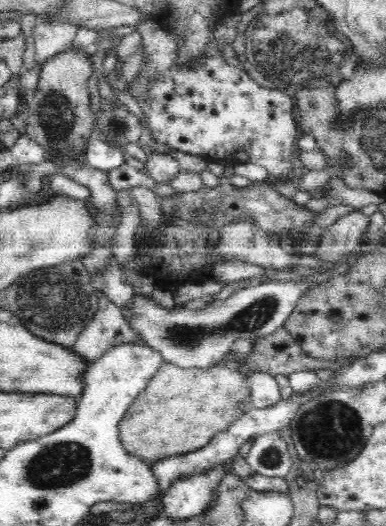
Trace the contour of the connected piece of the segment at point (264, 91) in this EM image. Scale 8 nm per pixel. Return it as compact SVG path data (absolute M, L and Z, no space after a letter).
M210 35L210 41L203 47L201 58L177 62L169 67L169 72L161 70L152 75L151 59L147 48L143 46L119 62L115 69L121 80L125 80L129 91L137 80L146 85L146 90L135 98L147 118L147 126L151 129L150 136L157 143L167 144L170 148L193 156L203 156L209 162L225 162L230 165L232 162L257 164L267 170L269 177L289 182L293 170L291 154L297 142L298 126L293 118L295 106L291 96L287 96L287 92L283 94L279 89L261 86L248 76L247 71L240 66L230 66L221 55L219 44Z

